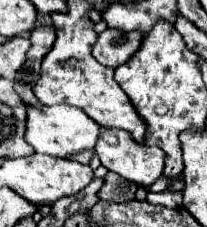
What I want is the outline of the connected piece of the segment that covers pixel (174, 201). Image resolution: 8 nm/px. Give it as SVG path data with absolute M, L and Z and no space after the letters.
M164 191L160 193L148 193L148 202L153 205L162 205L164 207L177 209L183 206L182 192Z

